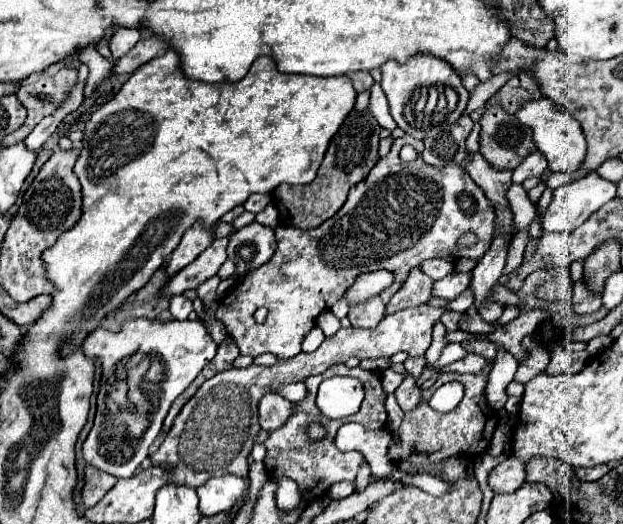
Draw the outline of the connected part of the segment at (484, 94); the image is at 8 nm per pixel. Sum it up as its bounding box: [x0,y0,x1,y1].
[465,73,515,113]

